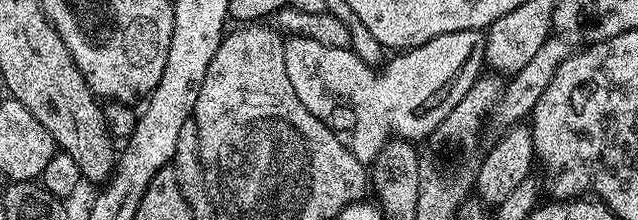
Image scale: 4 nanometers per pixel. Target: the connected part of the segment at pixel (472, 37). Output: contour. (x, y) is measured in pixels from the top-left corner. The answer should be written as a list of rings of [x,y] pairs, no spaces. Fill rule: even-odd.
[[[458,31],[438,35],[419,47],[396,54],[399,56],[392,61],[391,71],[378,71],[365,65],[365,61],[361,61],[361,57],[357,57],[350,47],[321,45],[321,41],[305,35],[290,36],[283,48],[285,73],[289,73],[289,81],[293,84],[297,97],[301,97],[301,105],[305,105],[305,109],[309,109],[309,113],[313,113],[317,121],[326,125],[335,134],[337,141],[341,141],[341,145],[345,145],[345,149],[349,149],[349,153],[357,157],[357,161],[370,165],[375,162],[392,133],[407,141],[423,141],[437,129],[437,125],[441,125],[441,121],[445,121],[445,117],[449,117],[457,101],[461,101],[461,97],[469,93],[469,89],[484,70],[487,41],[483,31]]]

